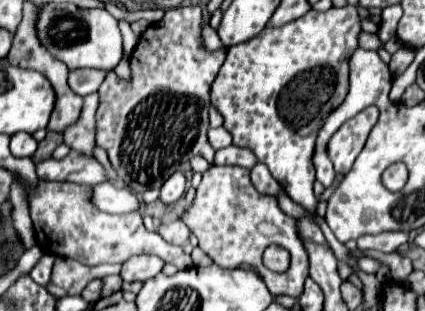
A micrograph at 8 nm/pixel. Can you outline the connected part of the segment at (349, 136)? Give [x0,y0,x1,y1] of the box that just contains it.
[328,106,378,172]

